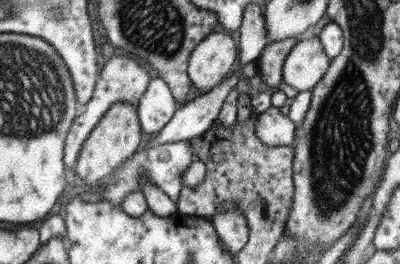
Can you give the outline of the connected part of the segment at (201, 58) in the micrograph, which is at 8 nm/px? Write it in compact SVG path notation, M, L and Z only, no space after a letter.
M213 32L192 51L188 61L188 75L201 94L209 93L225 79L237 62L235 41L229 34Z

